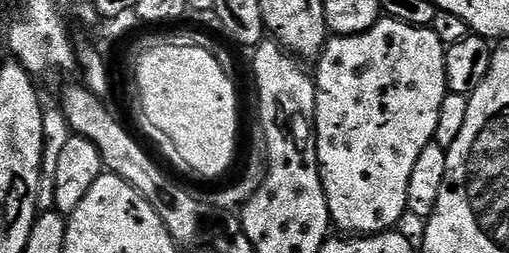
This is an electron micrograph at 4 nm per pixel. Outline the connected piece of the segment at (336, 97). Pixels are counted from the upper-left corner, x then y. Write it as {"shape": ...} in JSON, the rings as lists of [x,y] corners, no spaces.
{"shape":[[[380,18],[379,22],[373,25],[373,29],[369,29],[360,35],[341,35],[338,37],[328,38],[326,47],[323,48],[322,55],[317,60],[319,68],[313,71],[315,81],[315,153],[317,156],[317,179],[325,189],[325,197],[329,205],[329,213],[331,214],[331,222],[336,228],[340,227],[340,232],[346,233],[351,237],[362,237],[364,235],[382,235],[383,232],[398,228],[399,222],[402,221],[403,215],[408,214],[407,210],[407,194],[409,193],[409,177],[413,177],[413,165],[417,165],[417,157],[421,157],[421,149],[425,149],[425,145],[433,142],[435,130],[437,129],[437,117],[441,117],[441,101],[445,101],[448,95],[447,78],[445,77],[445,57],[447,56],[445,44],[441,41],[441,37],[437,37],[437,33],[433,33],[430,27],[414,27],[413,25],[405,25],[396,19]]]}

